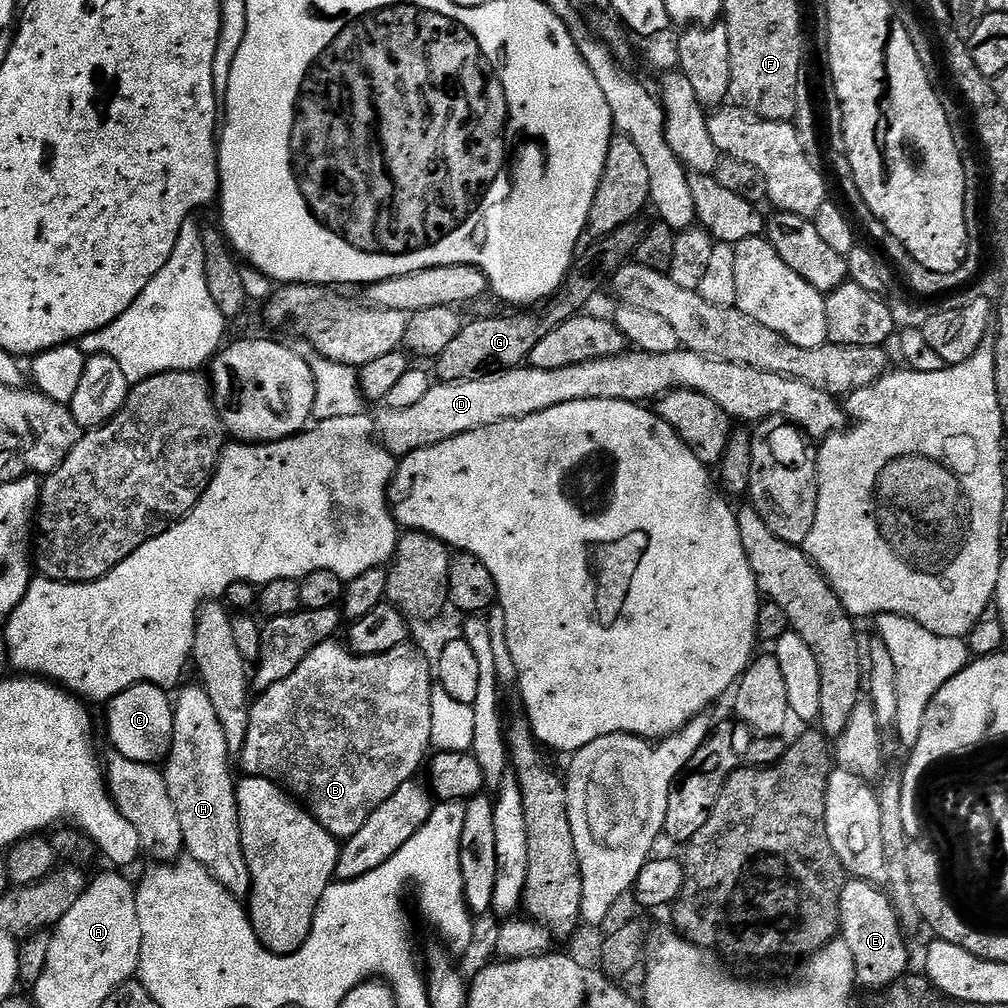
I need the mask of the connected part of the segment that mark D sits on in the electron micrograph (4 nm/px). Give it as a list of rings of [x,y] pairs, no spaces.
[[[625,350],[618,356],[578,362],[574,366],[564,366],[558,370],[519,366],[504,371],[489,371],[485,375],[464,381],[433,383],[432,388],[426,390],[426,395],[415,406],[406,406],[406,410],[385,407],[384,413],[375,417],[376,436],[387,452],[403,458],[414,450],[446,442],[463,432],[485,428],[497,424],[499,420],[526,418],[530,414],[562,406],[562,402],[625,400],[639,404],[655,401],[680,388],[689,388],[692,392],[710,398],[710,402],[714,402],[714,406],[722,406],[724,413],[731,416],[733,421],[759,422],[769,418],[783,418],[796,425],[805,437],[816,442],[822,442],[832,433],[841,431],[846,424],[846,412],[841,405],[840,408],[836,405],[839,404],[837,397],[801,380],[763,372],[750,366],[702,358],[702,354],[687,350],[670,354]]]

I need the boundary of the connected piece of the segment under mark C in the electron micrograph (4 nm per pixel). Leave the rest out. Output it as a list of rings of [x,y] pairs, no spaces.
[[[135,684],[107,701],[108,736],[115,755],[153,766],[167,761],[174,738],[174,700],[156,684]]]

